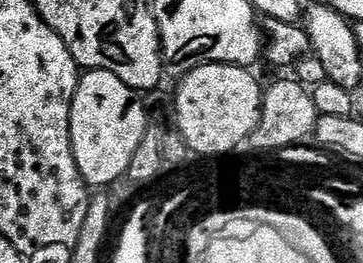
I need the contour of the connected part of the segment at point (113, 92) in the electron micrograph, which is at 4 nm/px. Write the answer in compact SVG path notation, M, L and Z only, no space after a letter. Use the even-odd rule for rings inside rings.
M89 70L80 77L71 105L71 143L77 168L88 187L107 188L103 186L111 186L126 175L129 160L149 129L147 110L139 98L113 72Z

